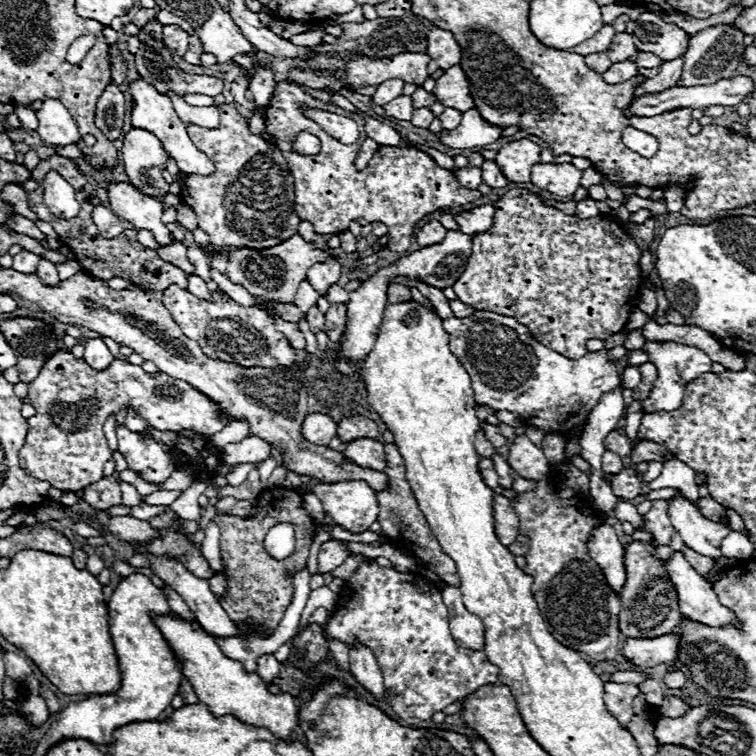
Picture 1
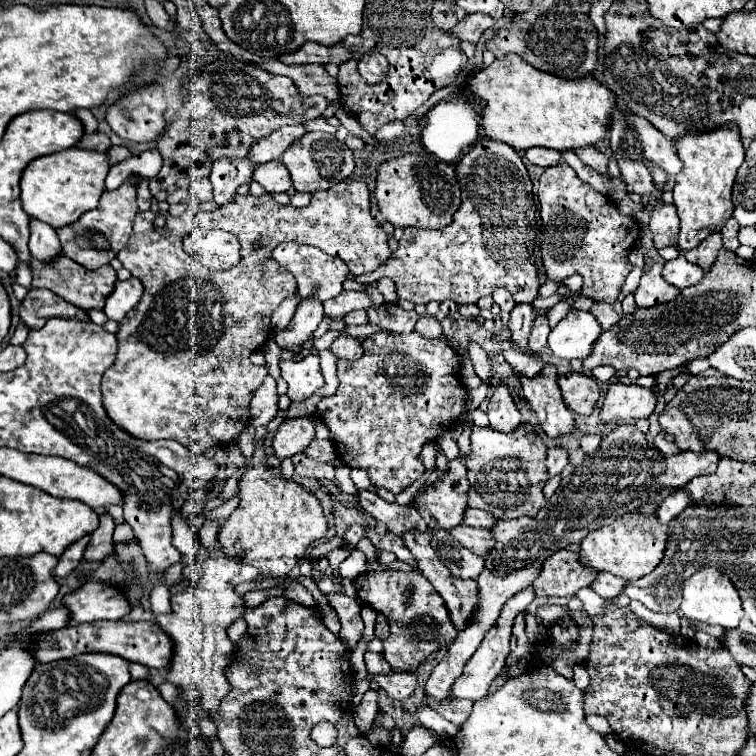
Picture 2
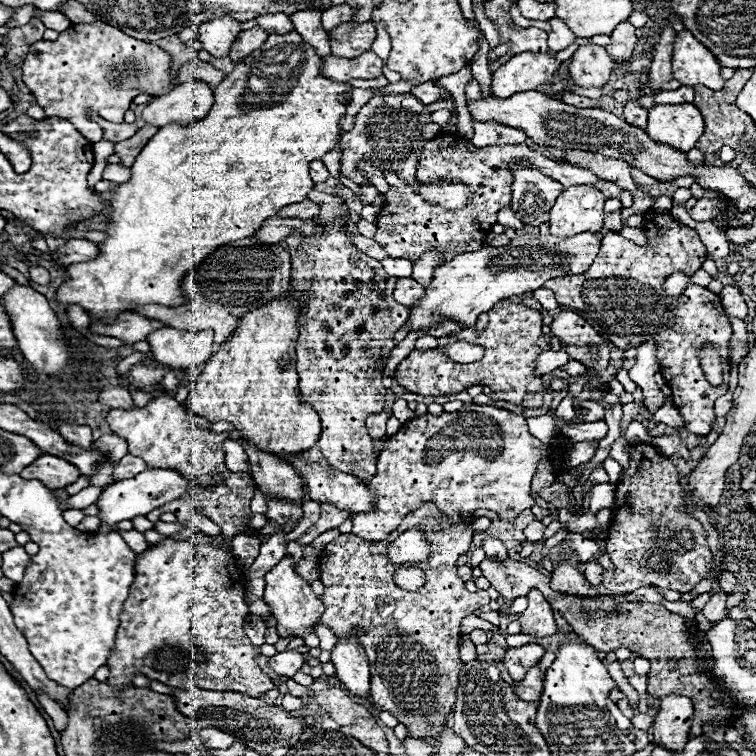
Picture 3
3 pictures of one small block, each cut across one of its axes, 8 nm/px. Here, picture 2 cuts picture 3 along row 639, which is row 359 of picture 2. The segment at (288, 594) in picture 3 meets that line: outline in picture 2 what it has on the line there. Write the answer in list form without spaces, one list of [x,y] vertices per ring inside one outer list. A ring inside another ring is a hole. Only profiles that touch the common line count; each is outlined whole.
[[[310,354],[302,360],[282,360],[280,370],[282,378],[288,382],[288,398],[292,402],[302,402],[324,386],[316,354]]]

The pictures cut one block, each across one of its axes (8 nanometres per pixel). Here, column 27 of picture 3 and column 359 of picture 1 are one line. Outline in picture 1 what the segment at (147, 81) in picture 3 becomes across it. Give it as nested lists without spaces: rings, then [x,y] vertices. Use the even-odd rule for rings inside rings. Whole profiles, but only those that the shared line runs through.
[[[404,52],[382,60],[370,60],[366,56],[352,56],[346,62],[348,76],[346,82],[354,86],[372,86],[384,80],[402,80],[406,84],[422,86],[430,76],[426,66],[430,62],[428,54],[422,52]]]

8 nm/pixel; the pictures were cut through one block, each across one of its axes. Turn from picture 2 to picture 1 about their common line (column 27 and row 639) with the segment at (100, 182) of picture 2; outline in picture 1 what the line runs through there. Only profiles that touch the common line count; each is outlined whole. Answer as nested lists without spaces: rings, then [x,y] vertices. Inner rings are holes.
[[[158,616],[156,624],[168,638],[168,644],[176,652],[176,658],[184,664],[184,676],[192,684],[198,700],[206,704],[214,716],[232,714],[244,724],[268,728],[280,740],[292,736],[294,728],[298,726],[298,708],[292,694],[270,694],[266,682],[256,672],[246,672],[240,662],[226,658],[212,636],[192,630],[192,624],[188,620],[180,616]]]

